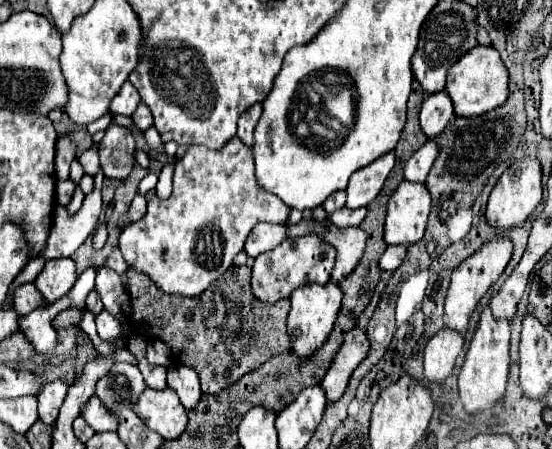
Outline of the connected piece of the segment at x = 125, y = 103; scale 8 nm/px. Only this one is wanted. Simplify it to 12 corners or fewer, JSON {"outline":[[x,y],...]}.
{"outline":[[130,81],[112,99],[112,115],[132,115],[140,103]]}

